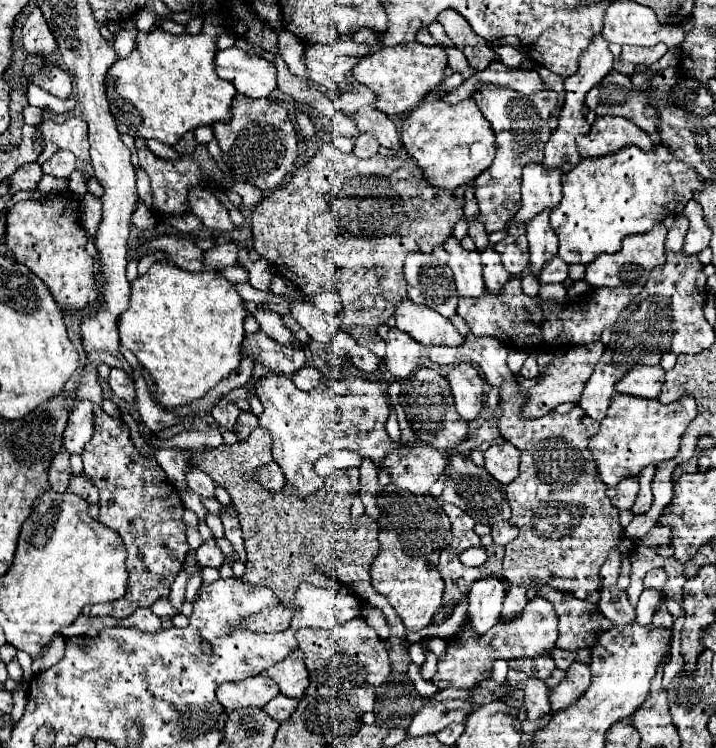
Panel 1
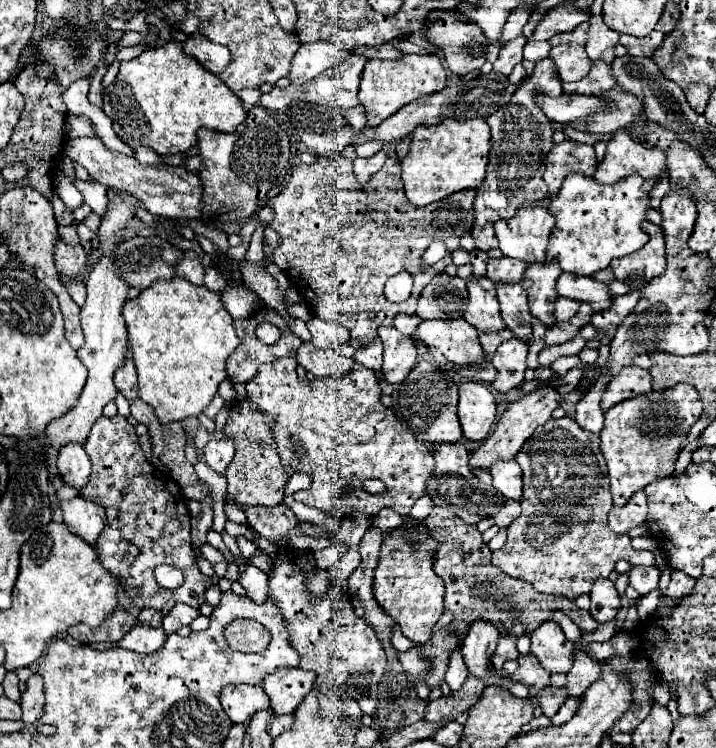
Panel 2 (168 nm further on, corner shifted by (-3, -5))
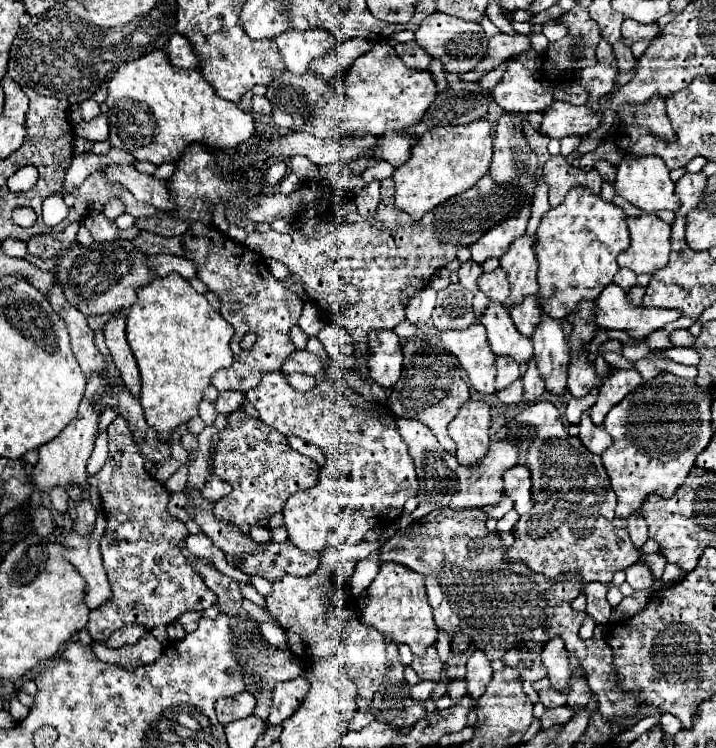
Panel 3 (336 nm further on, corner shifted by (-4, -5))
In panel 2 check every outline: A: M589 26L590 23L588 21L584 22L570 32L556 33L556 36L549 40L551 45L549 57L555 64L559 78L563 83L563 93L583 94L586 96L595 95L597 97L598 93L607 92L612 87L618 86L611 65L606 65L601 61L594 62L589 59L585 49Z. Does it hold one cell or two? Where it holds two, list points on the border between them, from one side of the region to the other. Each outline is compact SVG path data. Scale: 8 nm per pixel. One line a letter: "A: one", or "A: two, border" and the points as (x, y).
A: two, border (594, 62), (587, 73), (579, 80), (563, 83)

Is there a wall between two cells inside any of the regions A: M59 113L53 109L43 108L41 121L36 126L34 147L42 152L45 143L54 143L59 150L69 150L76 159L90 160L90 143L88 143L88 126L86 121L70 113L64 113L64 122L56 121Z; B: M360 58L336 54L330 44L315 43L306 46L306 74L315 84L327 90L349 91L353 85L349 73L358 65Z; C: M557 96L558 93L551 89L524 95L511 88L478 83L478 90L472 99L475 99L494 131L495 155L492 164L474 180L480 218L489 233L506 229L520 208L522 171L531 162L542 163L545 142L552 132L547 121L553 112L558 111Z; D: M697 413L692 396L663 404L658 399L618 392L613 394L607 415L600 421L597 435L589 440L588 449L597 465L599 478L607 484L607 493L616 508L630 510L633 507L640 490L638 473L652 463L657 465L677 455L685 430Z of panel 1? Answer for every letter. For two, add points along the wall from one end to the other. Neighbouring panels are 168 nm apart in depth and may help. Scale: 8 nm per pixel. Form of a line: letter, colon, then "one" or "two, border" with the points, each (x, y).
A: one
B: one
C: one
D: two, border (636, 476), (628, 475), (615, 485), (608, 487)

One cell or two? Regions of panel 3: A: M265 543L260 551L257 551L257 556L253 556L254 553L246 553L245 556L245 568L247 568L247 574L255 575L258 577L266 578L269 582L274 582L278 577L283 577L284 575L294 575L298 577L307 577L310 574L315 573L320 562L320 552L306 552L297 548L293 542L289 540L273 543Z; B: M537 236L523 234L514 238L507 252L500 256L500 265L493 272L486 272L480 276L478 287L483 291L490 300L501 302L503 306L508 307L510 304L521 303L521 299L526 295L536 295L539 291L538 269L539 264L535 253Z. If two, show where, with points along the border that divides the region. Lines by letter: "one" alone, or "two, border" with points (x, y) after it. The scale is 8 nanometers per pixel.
A: one
B: two, border (500, 265), (510, 283), (509, 294), (502, 303)

